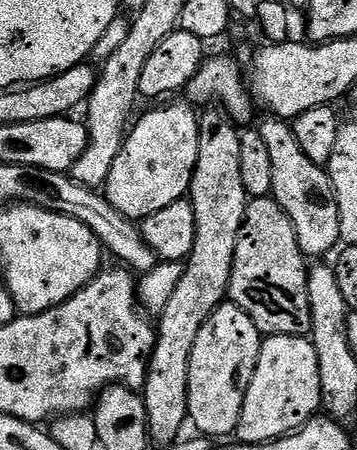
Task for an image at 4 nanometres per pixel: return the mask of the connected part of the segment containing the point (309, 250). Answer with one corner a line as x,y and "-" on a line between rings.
267,118
263,125
258,125
257,130
265,141
265,146
269,146
269,159
273,165
271,196
279,203
281,210
289,214
289,222
293,222
293,230
297,234
303,255
308,258
323,258
326,257
323,256
326,252
334,253
335,244
340,243
341,214
337,206
337,194
326,167
305,155
305,150
301,150
297,134
293,134
288,121

